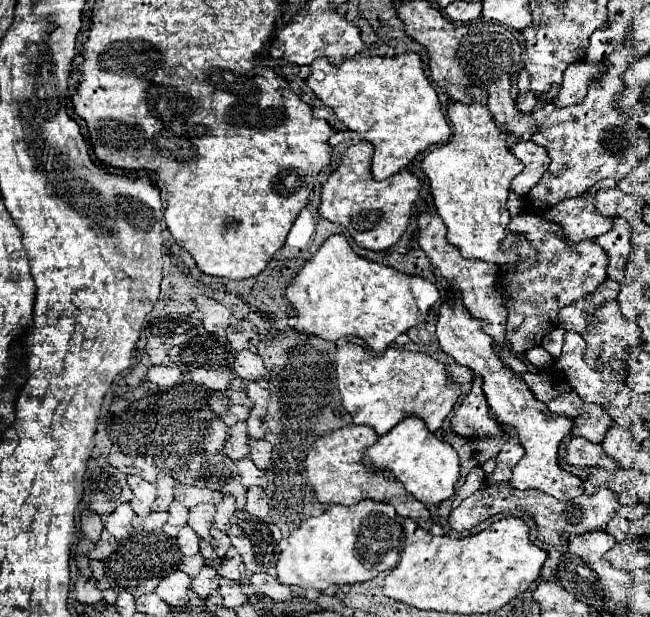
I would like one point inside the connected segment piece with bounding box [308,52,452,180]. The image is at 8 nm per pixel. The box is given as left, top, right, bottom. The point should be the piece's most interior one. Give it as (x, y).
(389, 102)

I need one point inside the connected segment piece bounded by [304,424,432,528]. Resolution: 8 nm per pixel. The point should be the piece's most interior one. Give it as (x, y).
(335, 467)

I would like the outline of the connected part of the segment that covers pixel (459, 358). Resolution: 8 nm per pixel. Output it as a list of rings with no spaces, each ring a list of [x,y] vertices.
[[[454,298],[452,304],[442,304],[442,308],[440,308],[436,336],[438,336],[438,342],[446,354],[450,354],[458,364],[468,366],[478,376],[482,376],[484,394],[488,398],[490,412],[494,414],[494,418],[500,420],[502,424],[510,424],[518,430],[520,444],[524,446],[526,454],[514,466],[510,484],[518,490],[536,488],[536,490],[546,492],[546,482],[548,482],[546,478],[552,478],[552,486],[554,486],[554,478],[578,478],[578,476],[562,470],[558,464],[558,446],[566,436],[570,436],[572,426],[574,426],[572,418],[552,414],[540,400],[534,398],[534,394],[524,384],[524,380],[516,378],[512,374],[512,370],[502,364],[498,354],[494,352],[492,338],[482,332],[482,324],[484,324],[482,320],[472,318],[462,308],[462,302],[458,298]]]

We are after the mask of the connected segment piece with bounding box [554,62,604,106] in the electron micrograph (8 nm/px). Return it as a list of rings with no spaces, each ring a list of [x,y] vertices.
[[[578,62],[572,64],[564,70],[564,82],[562,88],[558,92],[558,96],[554,98],[556,106],[570,106],[574,102],[580,102],[580,98],[586,96],[586,88],[590,84],[590,80],[600,76],[600,70],[604,70],[604,62],[598,64],[586,64],[586,62]]]

